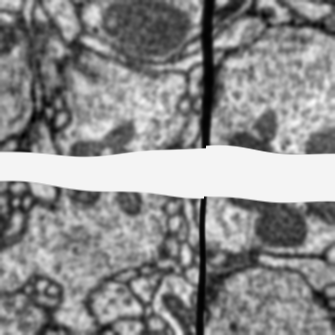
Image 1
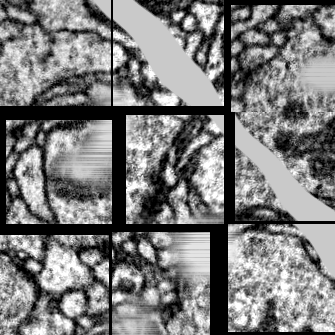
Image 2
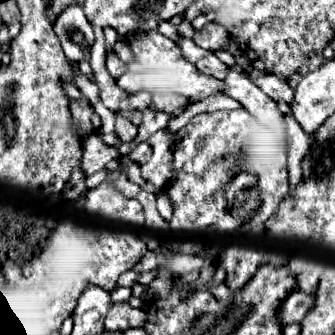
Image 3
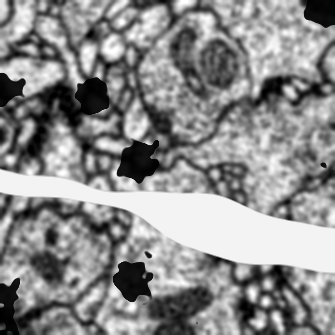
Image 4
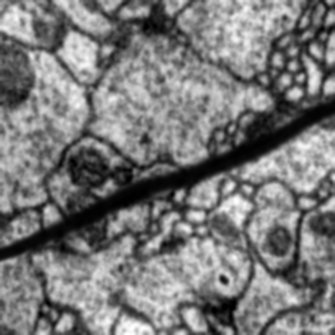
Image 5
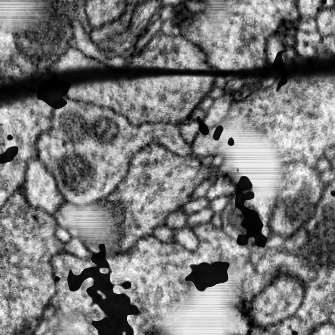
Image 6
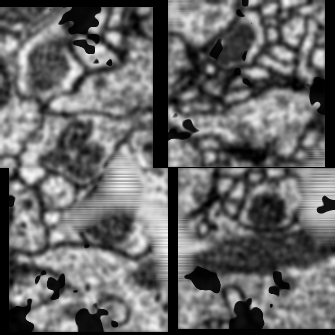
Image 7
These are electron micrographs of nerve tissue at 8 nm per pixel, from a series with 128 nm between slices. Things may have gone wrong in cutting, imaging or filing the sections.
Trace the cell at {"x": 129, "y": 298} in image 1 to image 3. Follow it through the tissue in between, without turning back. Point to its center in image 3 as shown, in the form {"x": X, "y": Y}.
{"x": 235, "y": 86}

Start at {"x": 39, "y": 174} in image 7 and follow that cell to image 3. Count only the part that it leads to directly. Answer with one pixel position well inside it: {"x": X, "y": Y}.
{"x": 161, "y": 55}

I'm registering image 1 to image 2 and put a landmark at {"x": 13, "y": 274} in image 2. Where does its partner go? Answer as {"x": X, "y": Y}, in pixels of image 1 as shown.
{"x": 38, "y": 309}

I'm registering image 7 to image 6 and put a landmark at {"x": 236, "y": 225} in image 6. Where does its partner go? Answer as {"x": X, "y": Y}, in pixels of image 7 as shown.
{"x": 246, "y": 212}

